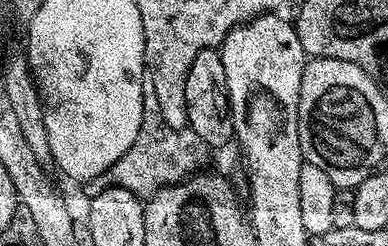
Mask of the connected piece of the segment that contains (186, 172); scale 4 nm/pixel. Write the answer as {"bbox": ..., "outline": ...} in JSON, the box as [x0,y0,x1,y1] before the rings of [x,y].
{"bbox":[82,84,210,199],"outline":[[[150,84],[144,86],[144,118],[142,127],[138,127],[138,139],[130,143],[130,151],[114,163],[102,175],[83,182],[82,189],[88,192],[89,198],[97,197],[102,191],[119,187],[130,191],[138,198],[147,199],[153,193],[164,188],[165,185],[176,185],[191,177],[193,173],[203,170],[208,161],[210,150],[208,144],[190,128],[175,129],[162,119],[158,111],[158,99],[154,95],[154,87]]]}

